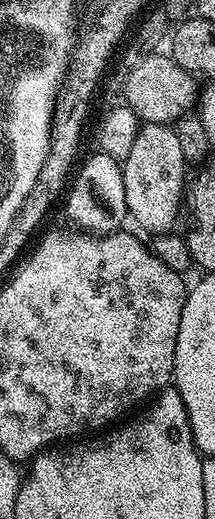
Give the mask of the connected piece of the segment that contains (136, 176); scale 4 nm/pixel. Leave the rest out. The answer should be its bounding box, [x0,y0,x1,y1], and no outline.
[122,124,186,235]

